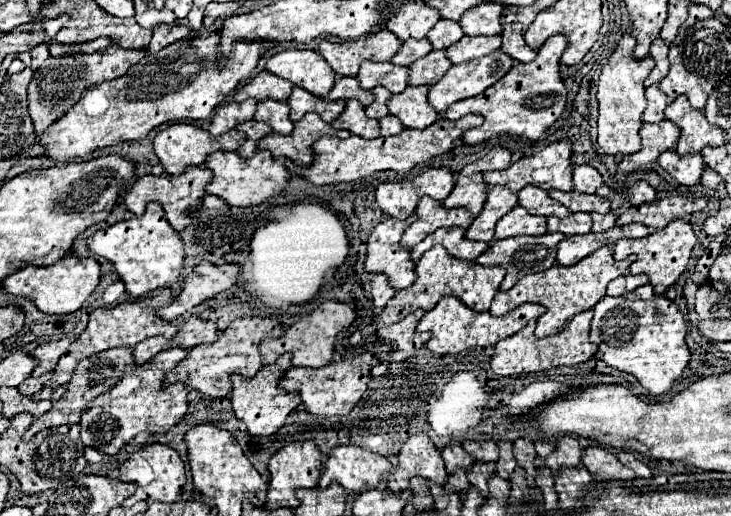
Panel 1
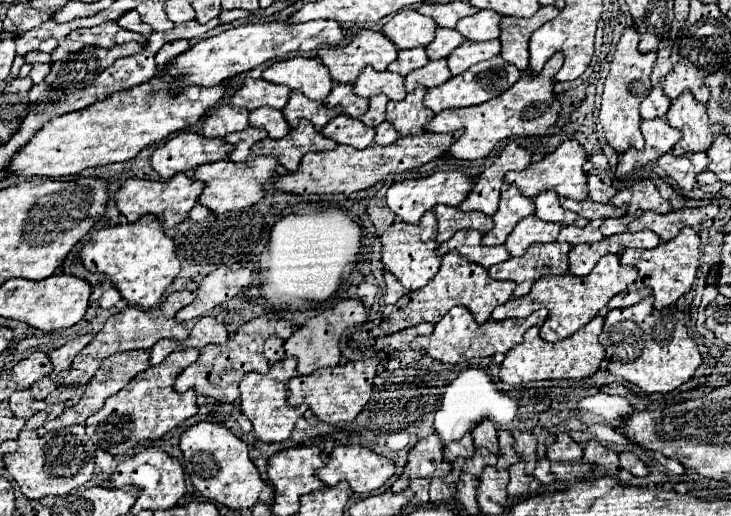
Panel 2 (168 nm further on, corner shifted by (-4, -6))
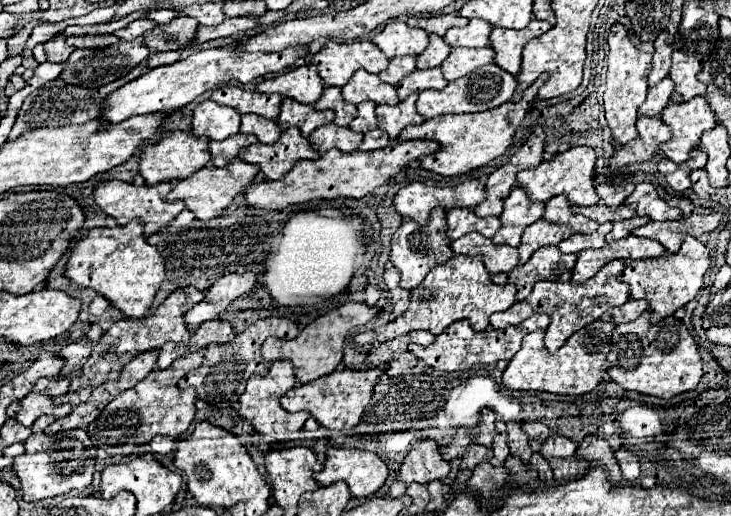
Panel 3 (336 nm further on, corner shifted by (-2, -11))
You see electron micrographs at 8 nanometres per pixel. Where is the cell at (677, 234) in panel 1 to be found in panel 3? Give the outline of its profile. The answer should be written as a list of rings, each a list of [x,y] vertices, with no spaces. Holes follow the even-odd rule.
[[[685,237],[681,249],[677,253],[667,253],[655,259],[631,261],[623,273],[621,281],[629,285],[629,293],[633,299],[647,299],[651,303],[651,323],[659,323],[661,319],[673,315],[677,309],[685,307],[691,299],[697,297],[699,289],[703,287],[703,275],[711,267],[711,257],[707,247],[695,239]]]

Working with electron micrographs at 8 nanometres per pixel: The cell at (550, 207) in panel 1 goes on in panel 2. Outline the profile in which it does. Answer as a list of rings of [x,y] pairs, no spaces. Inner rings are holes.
[[[543,192],[533,198],[535,202],[535,216],[545,222],[559,222],[563,226],[585,226],[589,220],[577,216],[575,212],[561,208],[561,198],[555,192]]]

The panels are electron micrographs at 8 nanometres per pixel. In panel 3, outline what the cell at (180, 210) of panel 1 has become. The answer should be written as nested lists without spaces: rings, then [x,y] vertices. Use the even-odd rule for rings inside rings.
[[[103,181],[95,187],[93,197],[95,203],[103,209],[103,213],[111,215],[117,225],[125,225],[131,219],[139,219],[145,223],[145,237],[157,233],[161,227],[165,227],[171,219],[175,219],[175,215],[185,209],[185,205],[181,201],[177,203],[165,203],[165,195],[171,191],[169,183],[157,183],[157,185],[143,185],[137,187],[133,183],[123,183],[123,181]]]

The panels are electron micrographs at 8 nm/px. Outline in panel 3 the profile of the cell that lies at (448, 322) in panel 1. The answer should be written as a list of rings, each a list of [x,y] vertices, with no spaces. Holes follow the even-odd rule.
[[[541,313],[541,315],[531,315],[529,319],[525,319],[517,327],[509,327],[509,329],[487,327],[483,333],[475,333],[471,329],[469,321],[455,321],[441,335],[437,335],[437,339],[429,347],[421,347],[421,345],[413,343],[413,345],[409,345],[409,351],[433,369],[439,369],[439,371],[467,371],[477,363],[497,363],[501,359],[509,361],[517,353],[517,349],[521,347],[521,341],[527,333],[533,333],[537,329],[547,329],[549,323],[551,323],[549,315]]]

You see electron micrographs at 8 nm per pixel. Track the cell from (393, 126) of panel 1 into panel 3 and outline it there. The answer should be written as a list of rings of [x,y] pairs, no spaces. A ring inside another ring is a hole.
[[[373,129],[373,131],[365,133],[359,149],[361,149],[361,151],[373,151],[373,149],[383,149],[385,145],[389,145],[389,137],[385,135],[385,131]]]

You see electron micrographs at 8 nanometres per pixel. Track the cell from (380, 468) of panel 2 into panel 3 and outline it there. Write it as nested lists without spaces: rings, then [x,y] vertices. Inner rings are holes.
[[[329,449],[325,469],[315,475],[321,485],[345,481],[353,497],[369,497],[387,479],[387,465],[371,451]]]

